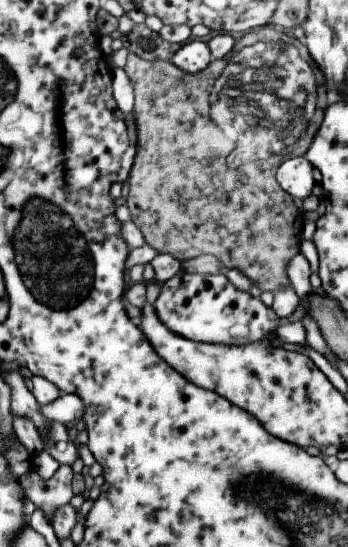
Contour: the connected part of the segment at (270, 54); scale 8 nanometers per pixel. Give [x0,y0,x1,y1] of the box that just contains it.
[122,25,331,294]

